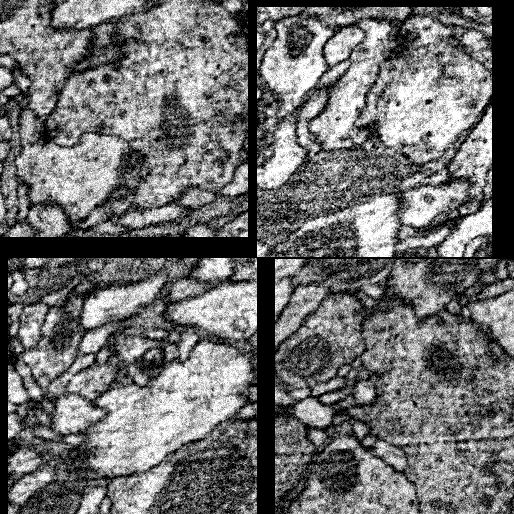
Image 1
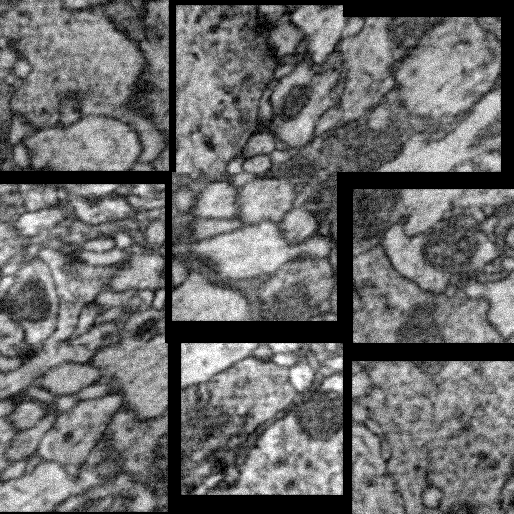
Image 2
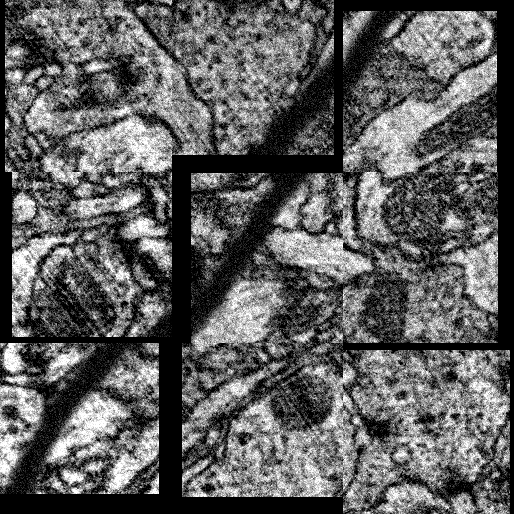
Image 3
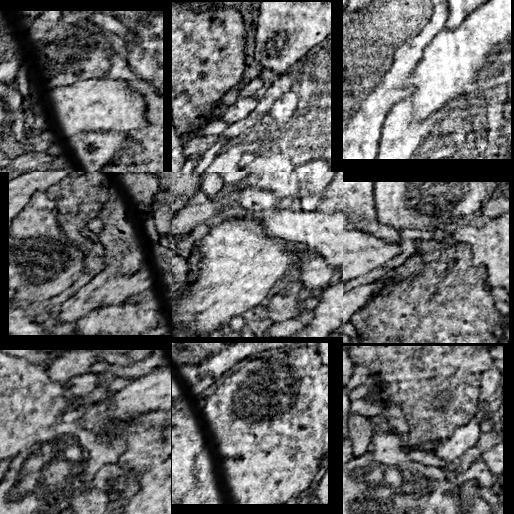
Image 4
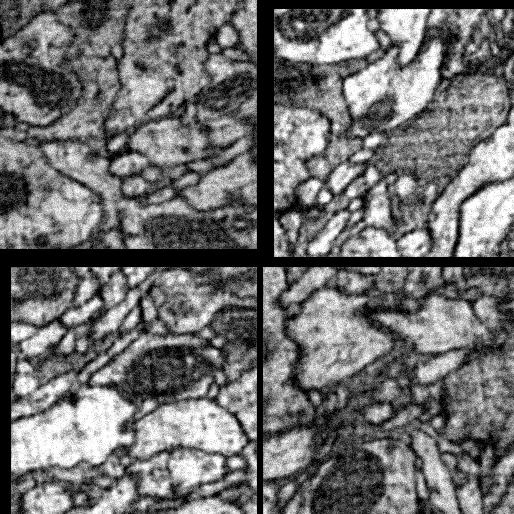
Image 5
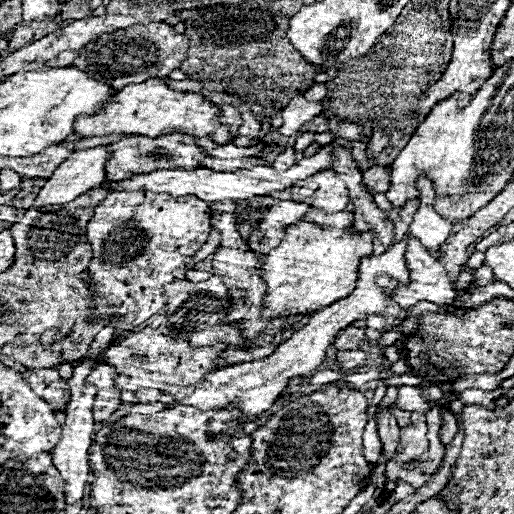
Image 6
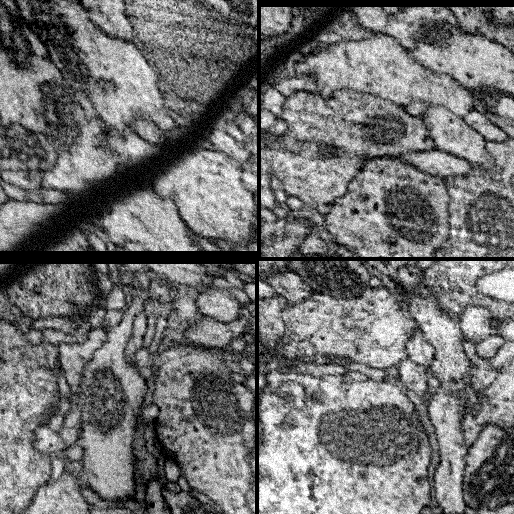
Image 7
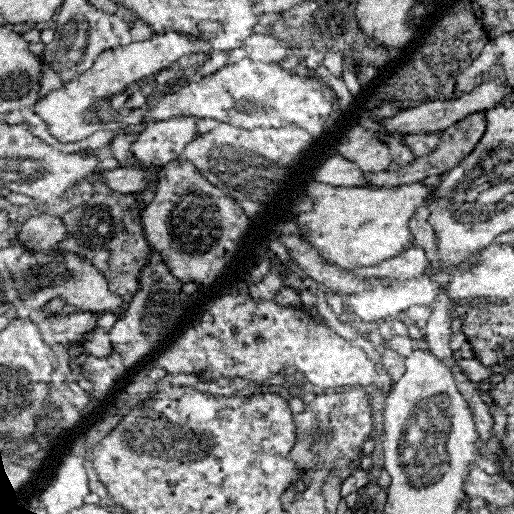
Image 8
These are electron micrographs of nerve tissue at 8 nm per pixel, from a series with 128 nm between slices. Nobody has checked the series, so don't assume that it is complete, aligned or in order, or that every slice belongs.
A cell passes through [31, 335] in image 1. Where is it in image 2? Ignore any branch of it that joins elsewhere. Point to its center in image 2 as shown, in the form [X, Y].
[12, 334]

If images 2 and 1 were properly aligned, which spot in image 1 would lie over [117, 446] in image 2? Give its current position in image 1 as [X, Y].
[135, 480]

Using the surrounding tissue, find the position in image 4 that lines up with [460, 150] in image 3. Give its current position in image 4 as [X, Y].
[477, 103]

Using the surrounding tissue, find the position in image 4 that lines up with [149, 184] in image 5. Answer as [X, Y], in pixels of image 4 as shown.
[118, 372]

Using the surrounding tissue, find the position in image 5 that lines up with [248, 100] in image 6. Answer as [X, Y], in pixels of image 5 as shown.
[305, 153]

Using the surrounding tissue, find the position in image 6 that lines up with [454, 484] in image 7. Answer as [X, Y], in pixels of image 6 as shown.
[67, 497]

